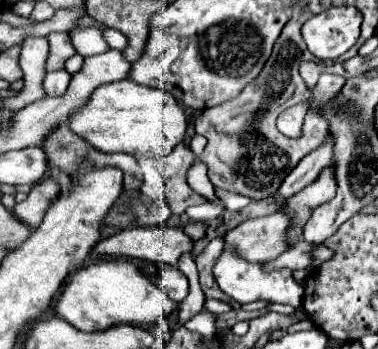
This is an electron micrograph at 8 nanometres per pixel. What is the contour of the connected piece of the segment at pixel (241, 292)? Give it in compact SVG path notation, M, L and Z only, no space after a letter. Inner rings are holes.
M228 247L224 249L224 253L220 255L220 259L218 259L216 265L214 265L214 277L216 277L216 283L220 285L220 289L222 289L228 297L232 297L234 301L238 301L240 305L258 301L258 299L262 299L262 297L268 297L268 299L264 299L264 301L270 301L270 303L286 303L286 305L292 305L294 309L302 307L304 289L302 289L302 285L296 285L296 283L294 283L292 273L290 273L288 269L264 273L260 263L248 263L248 261L238 259L236 253L234 253L234 249L228 249Z

